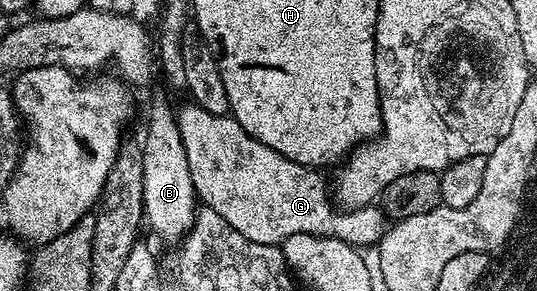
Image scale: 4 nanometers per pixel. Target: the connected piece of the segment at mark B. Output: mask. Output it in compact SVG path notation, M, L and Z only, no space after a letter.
M162 95L153 97L148 111L148 127L141 142L143 153L143 205L147 226L164 239L178 241L192 228L198 210L196 190L190 177L186 149L181 133L167 99Z

